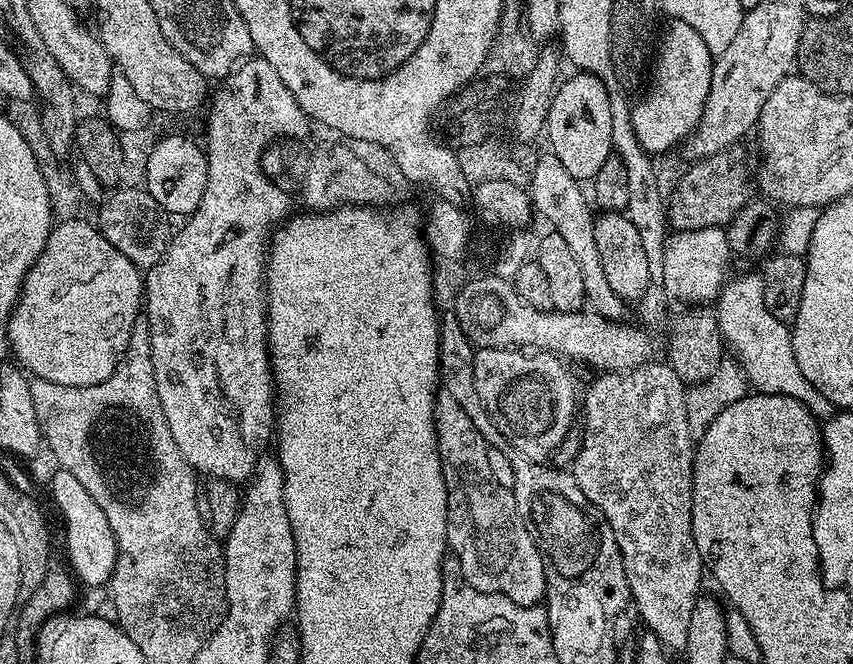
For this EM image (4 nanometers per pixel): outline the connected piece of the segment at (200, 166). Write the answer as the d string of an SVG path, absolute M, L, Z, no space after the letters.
M164 136L148 152L148 161L144 164L144 180L146 189L153 196L154 200L162 206L165 211L173 217L187 218L200 205L200 200L206 190L208 181L208 157L205 149L200 148L192 140L187 140L184 136Z

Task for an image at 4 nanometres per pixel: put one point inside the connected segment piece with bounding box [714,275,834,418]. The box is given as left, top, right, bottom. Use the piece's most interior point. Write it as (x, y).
(762, 344)

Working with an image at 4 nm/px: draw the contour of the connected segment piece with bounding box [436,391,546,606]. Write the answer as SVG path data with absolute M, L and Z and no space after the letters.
M441 391L436 398L436 437L440 464L444 468L444 481L448 491L447 551L458 558L466 582L483 592L500 592L522 606L539 605L546 596L544 559L536 549L536 541L532 539L532 533L526 530L524 519L518 514L512 489L502 486L490 471L489 447L482 434L478 434L478 426L470 422L466 410L462 410L462 406L458 406L456 399L445 391Z

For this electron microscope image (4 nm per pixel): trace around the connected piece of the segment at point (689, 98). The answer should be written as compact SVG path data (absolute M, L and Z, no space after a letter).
M669 19L667 23L668 29L661 40L659 37L654 52L656 65L650 68L652 81L648 84L648 93L631 105L634 134L642 150L649 154L668 152L675 144L676 147L683 145L689 134L700 125L702 110L710 94L714 57L706 42L702 42L702 34L681 20Z

